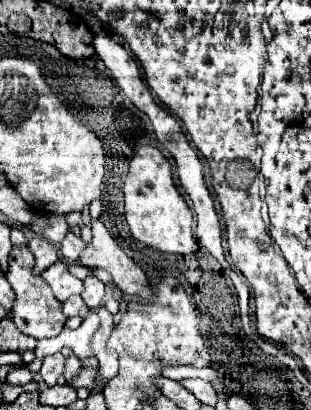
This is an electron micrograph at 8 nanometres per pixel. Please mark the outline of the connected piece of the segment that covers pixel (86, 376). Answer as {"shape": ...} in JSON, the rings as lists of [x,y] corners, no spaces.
{"shape":[[[81,365],[79,375],[73,381],[69,381],[69,385],[75,387],[75,389],[83,387],[83,389],[91,391],[95,387],[95,383],[97,383],[97,375],[99,375],[99,369],[97,367],[85,367],[85,365]]]}

